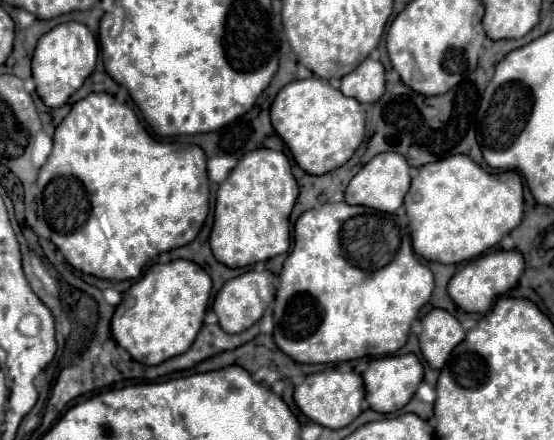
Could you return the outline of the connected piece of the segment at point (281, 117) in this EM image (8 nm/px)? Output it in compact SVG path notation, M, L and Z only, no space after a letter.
M317 77L285 85L271 105L271 123L291 149L297 165L309 175L325 175L345 165L365 137L365 113L361 103L345 97L339 89Z

